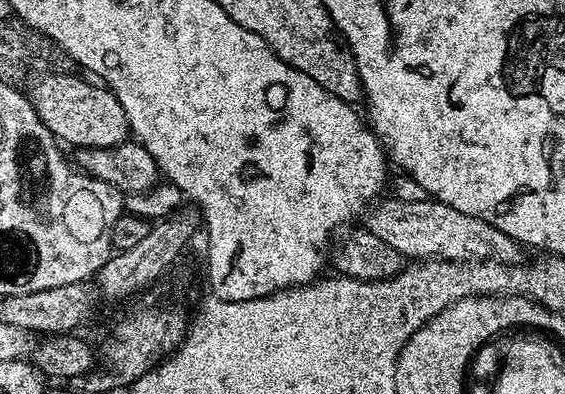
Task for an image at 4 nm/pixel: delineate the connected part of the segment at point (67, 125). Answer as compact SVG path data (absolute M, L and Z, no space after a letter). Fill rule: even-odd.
M54 72L51 76L40 77L28 88L30 105L36 110L40 122L48 126L55 141L63 145L74 144L73 147L79 149L111 148L127 139L128 125L124 106L120 106L109 88L98 82L93 83L89 84L78 76L69 76L66 72Z

